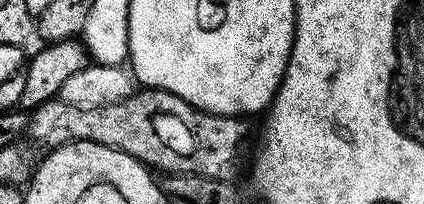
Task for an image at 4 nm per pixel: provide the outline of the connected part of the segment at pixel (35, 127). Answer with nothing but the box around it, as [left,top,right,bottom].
[30,92,192,175]

